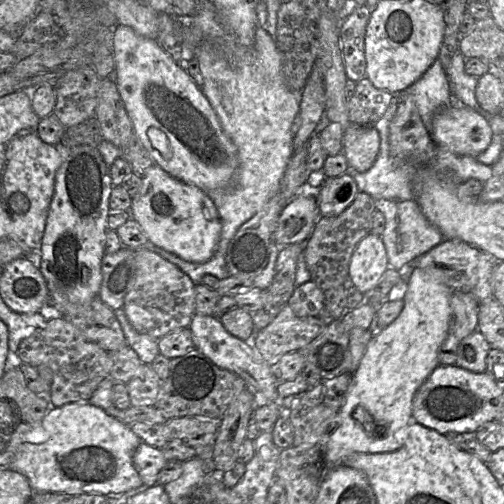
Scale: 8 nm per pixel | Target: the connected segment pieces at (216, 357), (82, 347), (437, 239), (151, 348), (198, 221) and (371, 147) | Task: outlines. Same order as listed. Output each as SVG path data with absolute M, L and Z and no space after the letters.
M195 314L189 329L196 349L208 357L216 366L239 375L246 383L255 399L255 406L278 403L278 382L270 365L263 359L254 346L231 335L214 316Z
M62 318L50 319L19 344L20 362L33 367L48 366L52 371L50 398L55 407L74 402L88 402L99 384L110 378L109 353L88 340L72 323Z
M377 199L374 205L385 218L381 239L387 253L388 267L399 270L406 263L411 263L444 240L440 230L424 216L416 200Z
M123 307L114 310L114 313L120 323L127 345L135 351L143 364L150 365L160 353L159 339L137 332L130 324Z
M155 163L142 177L141 189L133 197L132 214L150 242L185 261L205 263L217 250L222 224L207 192L172 177Z
M349 123L343 138L343 153L348 166L366 172L375 162L379 146L380 136L373 126Z

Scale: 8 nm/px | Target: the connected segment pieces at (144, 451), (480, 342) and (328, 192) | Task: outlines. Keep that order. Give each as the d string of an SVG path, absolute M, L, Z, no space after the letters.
M141 442L133 454L133 465L141 481L142 489L157 484L158 474L167 460L161 449Z
M475 330L460 342L457 349L456 366L473 373L484 373L490 344L479 330Z
M344 173L337 177L326 177L314 193L320 215L333 217L342 213L355 199L359 192L352 176Z

